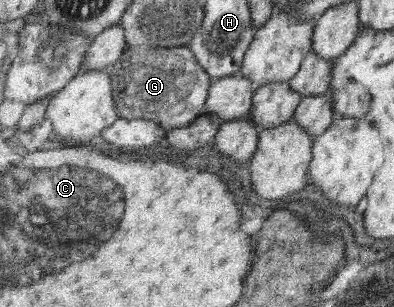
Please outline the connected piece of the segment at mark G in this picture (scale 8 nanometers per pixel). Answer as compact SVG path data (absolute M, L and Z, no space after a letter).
M190 46L175 48L129 47L122 59L109 68L115 79L115 94L123 117L158 121L167 132L188 127L206 112L213 78L198 61Z

